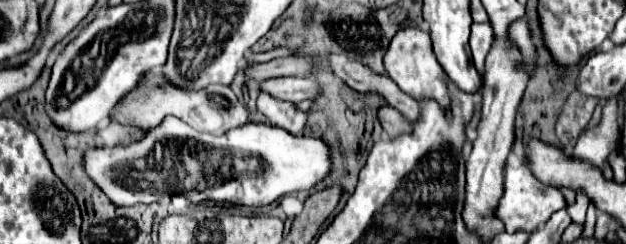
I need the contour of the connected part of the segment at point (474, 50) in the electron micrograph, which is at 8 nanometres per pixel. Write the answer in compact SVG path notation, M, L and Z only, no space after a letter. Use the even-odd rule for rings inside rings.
M473 23L471 25L471 55L481 77L485 75L485 57L493 45L493 27L489 23Z

